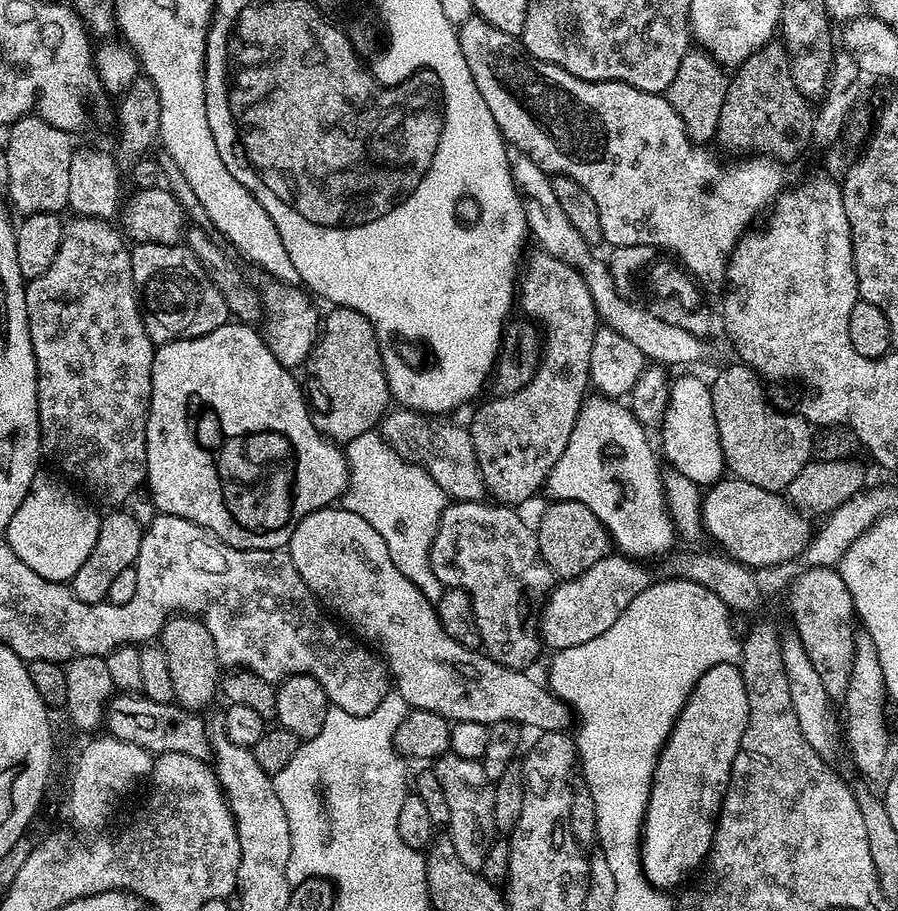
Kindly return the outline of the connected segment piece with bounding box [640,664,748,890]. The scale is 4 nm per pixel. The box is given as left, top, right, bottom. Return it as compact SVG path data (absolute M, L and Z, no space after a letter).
M719 664L706 670L680 711L654 770L640 842L640 865L654 887L679 889L688 872L705 863L747 721L746 682L739 667Z

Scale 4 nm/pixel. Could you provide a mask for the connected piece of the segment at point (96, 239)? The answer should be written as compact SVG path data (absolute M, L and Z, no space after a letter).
M82 215L72 219L65 223L64 237L50 270L37 280L27 281L24 290L30 342L36 359L40 428L56 428L56 444L48 440L52 432L40 432L40 447L45 457L56 452L51 463L60 467L69 481L77 480L97 500L97 505L122 506L148 475L146 422L156 346L145 328L132 287L132 253L125 237L115 227L112 229L107 219Z

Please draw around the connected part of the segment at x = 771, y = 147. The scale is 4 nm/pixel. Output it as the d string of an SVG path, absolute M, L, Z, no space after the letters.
M769 42L735 65L714 140L728 152L755 154L785 162L802 155L804 147L813 143L813 119L813 105L799 92L791 78L791 58L787 48L780 42Z

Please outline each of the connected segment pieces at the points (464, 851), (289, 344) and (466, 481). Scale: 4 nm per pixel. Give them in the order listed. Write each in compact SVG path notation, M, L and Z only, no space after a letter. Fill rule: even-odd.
M451 754L439 757L435 761L434 771L438 786L442 786L442 794L446 794L446 806L450 810L446 835L451 838L454 850L458 850L462 866L466 866L471 872L479 873L482 861L486 858L486 850L490 850L497 835L494 822L495 783L486 778L486 770L481 761Z
M279 282L268 283L270 284L266 285L264 290L262 289L262 325L264 324L262 335L264 342L274 354L274 358L278 358L278 362L283 368L296 370L299 364L301 367L312 355L312 347L316 345L322 331L322 316L321 313L316 313L316 308L312 305L313 297L303 287Z
M392 410L385 415L378 431L400 457L426 469L430 478L438 482L445 497L456 502L483 501L486 489L474 454L472 435L467 427L459 428L448 420L451 419L429 416L423 412Z

